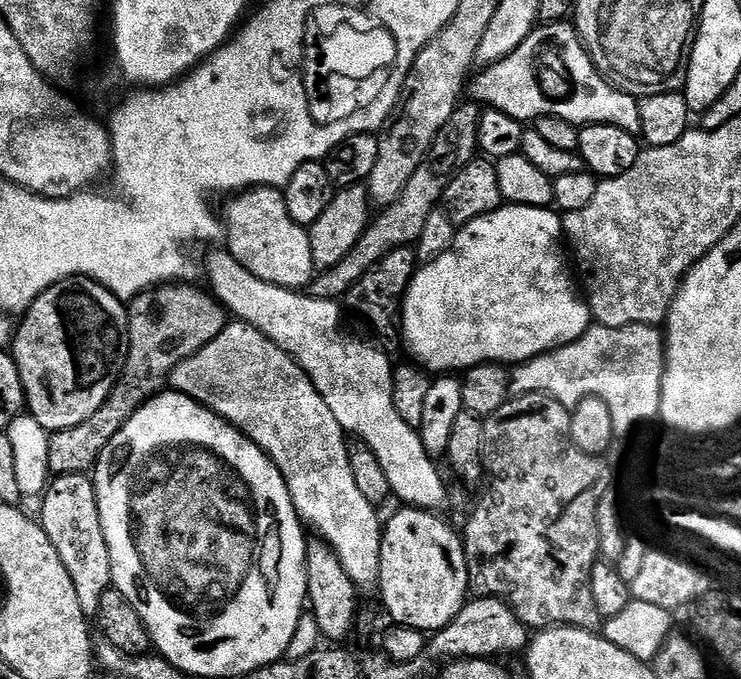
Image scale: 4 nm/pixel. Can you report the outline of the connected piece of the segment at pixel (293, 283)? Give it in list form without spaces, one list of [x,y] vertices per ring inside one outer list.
[[[245,190],[229,200],[232,201],[224,212],[224,224],[228,227],[228,248],[236,259],[233,261],[263,284],[289,290],[307,289],[314,279],[308,233],[290,219],[283,199],[264,190]]]

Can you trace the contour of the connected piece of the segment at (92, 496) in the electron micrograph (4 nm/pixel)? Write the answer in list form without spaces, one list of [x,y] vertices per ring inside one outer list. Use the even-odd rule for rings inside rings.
[[[87,475],[56,476],[40,501],[38,523],[56,548],[68,577],[77,589],[84,590],[100,580],[100,567],[108,560],[108,547],[100,525],[100,506],[95,483]]]

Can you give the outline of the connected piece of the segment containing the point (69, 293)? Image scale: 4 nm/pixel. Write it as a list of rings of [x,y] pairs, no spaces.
[[[67,283],[50,286],[29,305],[23,313],[24,321],[18,324],[11,341],[11,359],[20,371],[20,381],[24,387],[27,411],[32,420],[47,432],[65,432],[85,424],[92,415],[108,401],[114,387],[112,371],[116,368],[116,355],[122,352],[122,332],[112,325],[108,312],[92,296],[70,288]]]

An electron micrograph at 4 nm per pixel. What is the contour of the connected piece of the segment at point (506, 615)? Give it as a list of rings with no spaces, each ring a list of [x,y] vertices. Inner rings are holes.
[[[491,597],[472,598],[448,625],[430,640],[430,656],[436,660],[453,658],[492,658],[495,652],[508,652],[525,643],[526,629],[503,601]],[[452,656],[452,657],[451,657]]]

